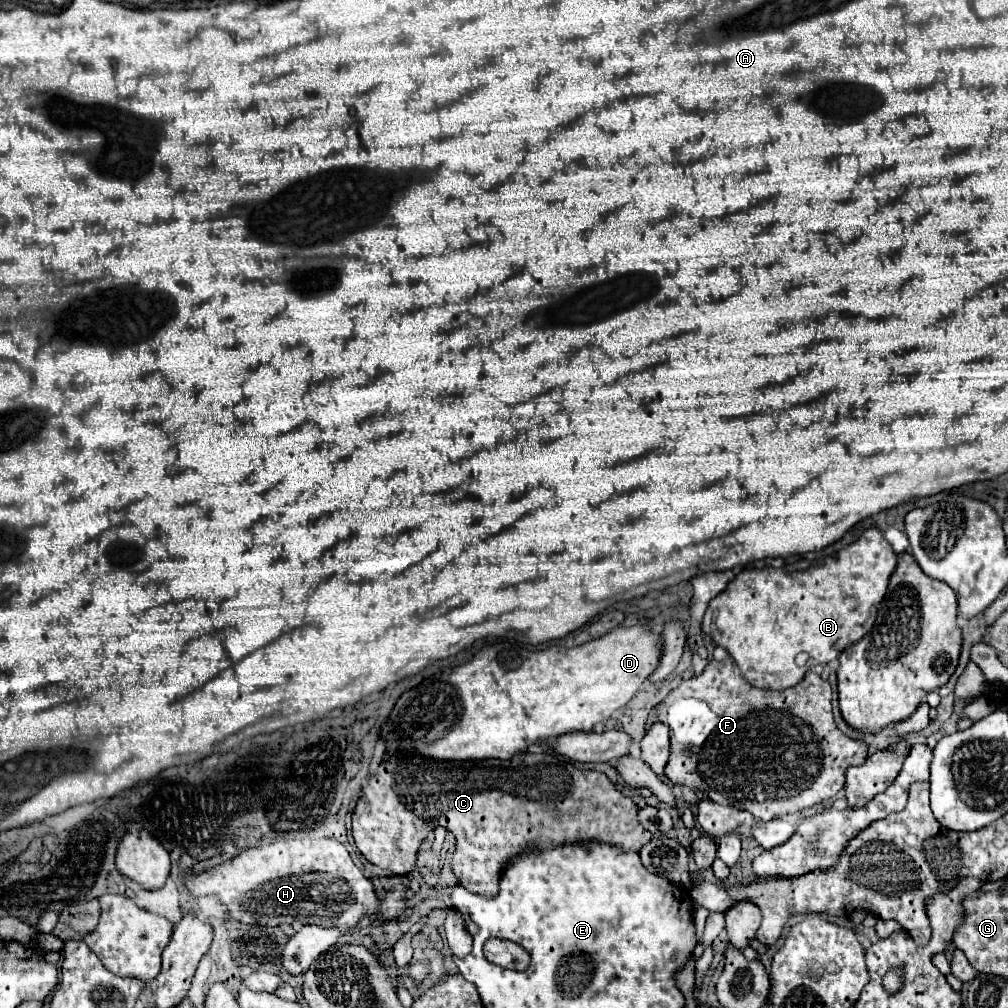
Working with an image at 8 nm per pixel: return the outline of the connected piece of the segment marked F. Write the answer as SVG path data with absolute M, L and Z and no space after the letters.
M727 658L723 662L715 662L711 660L701 676L695 676L691 680L681 682L675 690L669 692L669 696L659 704L659 720L667 722L669 730L671 730L671 756L669 762L665 766L665 774L671 782L675 784L683 784L689 786L693 790L699 790L705 794L705 798L717 802L717 804L725 804L725 806L735 806L739 810L747 810L751 812L755 818L759 820L773 820L785 814L793 814L793 812L803 812L807 808L813 808L819 802L825 802L829 798L833 798L845 784L845 770L849 766L859 766L865 762L867 758L867 744L863 740L853 740L849 736L845 736L835 720L833 720L833 712L831 712L831 686L827 680L823 680L821 676L817 676L815 672L807 672L805 678L787 690L775 692L775 690L761 690L751 686L743 676L737 676L735 668L733 668L733 660Z

